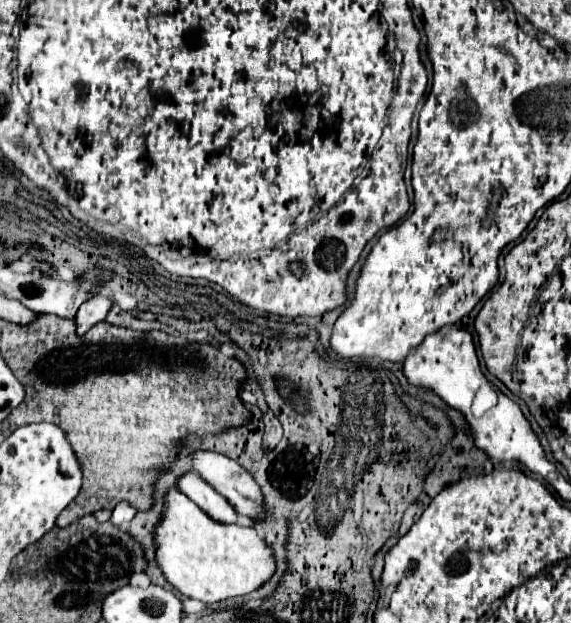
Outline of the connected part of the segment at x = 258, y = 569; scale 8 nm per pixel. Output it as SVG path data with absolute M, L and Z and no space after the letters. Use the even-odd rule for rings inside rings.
M175 487L165 493L165 511L151 529L151 535L155 559L163 577L183 595L203 603L247 595L263 585L275 571L271 549L259 537L255 527L213 521Z

